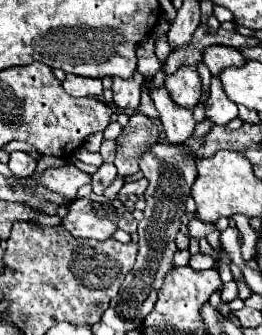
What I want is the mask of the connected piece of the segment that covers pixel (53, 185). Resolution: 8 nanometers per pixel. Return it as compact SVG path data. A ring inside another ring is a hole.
M65 164L61 168L47 168L43 174L31 176L39 186L49 188L51 192L61 194L67 202L73 202L77 198L77 190L83 184L89 184L89 174L81 172L75 164Z

